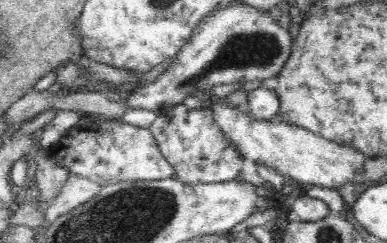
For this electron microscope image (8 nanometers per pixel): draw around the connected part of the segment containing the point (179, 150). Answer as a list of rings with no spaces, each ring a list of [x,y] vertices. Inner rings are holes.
[[[178,104],[165,108],[159,112],[148,131],[157,141],[162,156],[173,168],[172,179],[175,181],[182,181],[185,185],[222,183],[237,179],[243,170],[244,157],[224,136],[210,107],[190,109]]]

